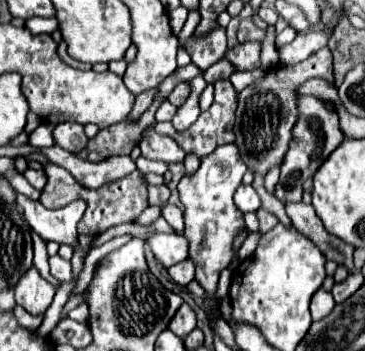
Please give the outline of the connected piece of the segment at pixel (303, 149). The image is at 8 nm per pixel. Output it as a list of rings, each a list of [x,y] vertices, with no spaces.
[[[299,96],[297,100],[299,116],[293,126],[293,138],[289,142],[289,150],[281,162],[281,176],[275,186],[275,198],[281,202],[301,202],[303,194],[303,182],[311,178],[317,168],[329,158],[329,154],[343,142],[343,132],[339,130],[337,112],[329,110],[319,98],[313,96]]]

